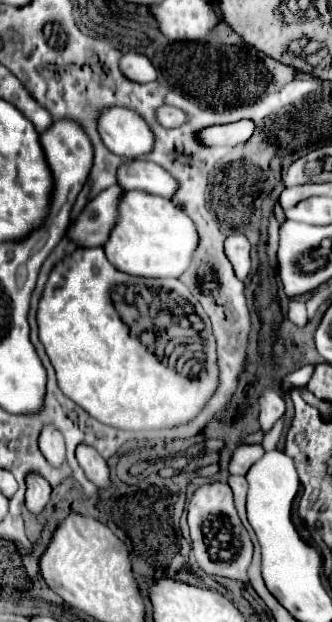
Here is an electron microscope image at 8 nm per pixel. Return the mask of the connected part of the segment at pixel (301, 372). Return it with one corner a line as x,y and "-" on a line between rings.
307,365
288,374
282,381
282,390
287,392
292,386
305,386
305,383
311,379
315,365

